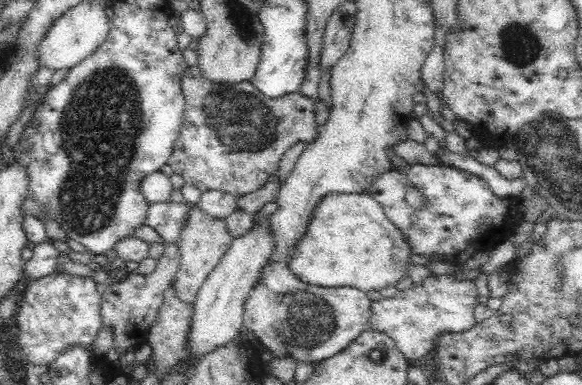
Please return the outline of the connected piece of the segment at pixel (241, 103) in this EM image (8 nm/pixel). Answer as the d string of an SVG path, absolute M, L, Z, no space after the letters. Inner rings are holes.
M197 65L188 66L183 71L181 90L185 97L183 120L168 164L175 173L183 176L187 184L198 188L201 194L208 190L221 191L238 199L254 193L275 175L281 156L297 140L310 142L318 136L319 127L313 119L313 99L298 92L269 99L250 82L236 85L212 83Z

